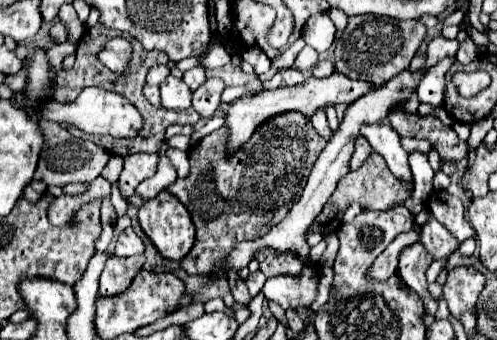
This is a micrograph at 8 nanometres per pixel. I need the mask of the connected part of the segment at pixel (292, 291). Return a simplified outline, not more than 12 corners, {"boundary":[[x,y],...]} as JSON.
{"boundary":[[316,264],[300,276],[268,278],[262,294],[284,310],[310,308],[318,292]]}

